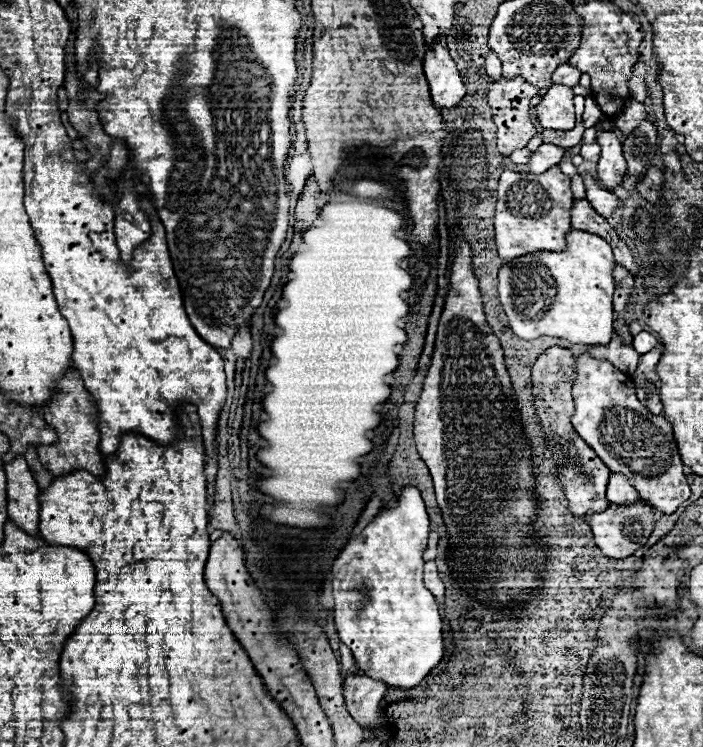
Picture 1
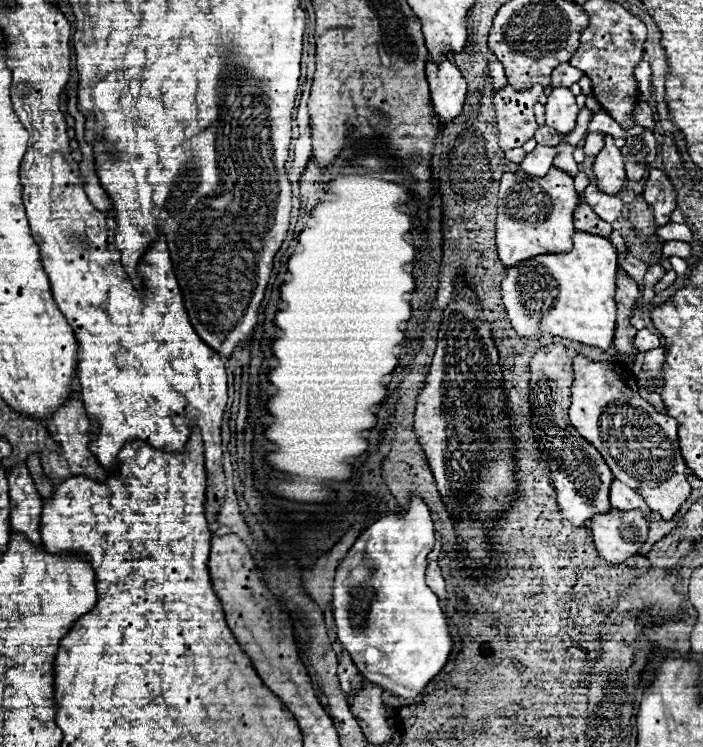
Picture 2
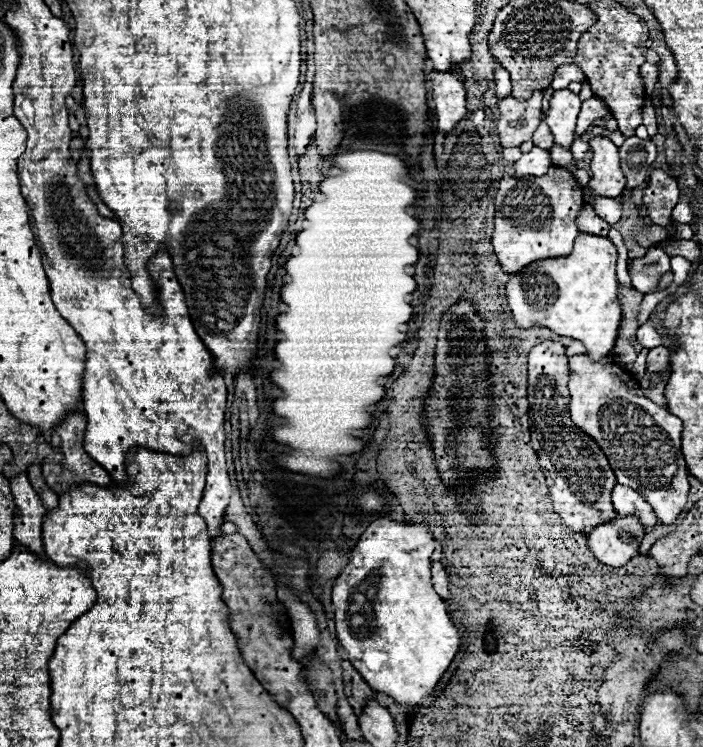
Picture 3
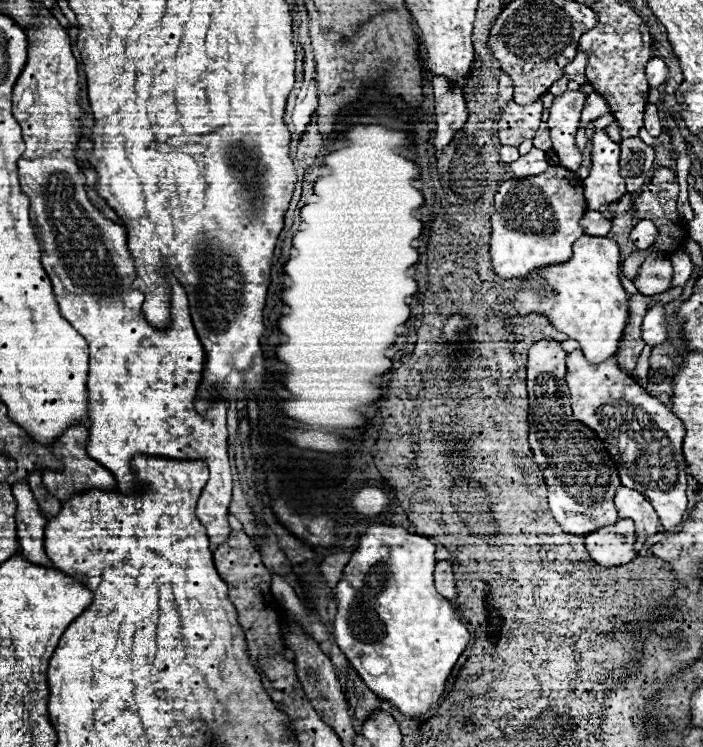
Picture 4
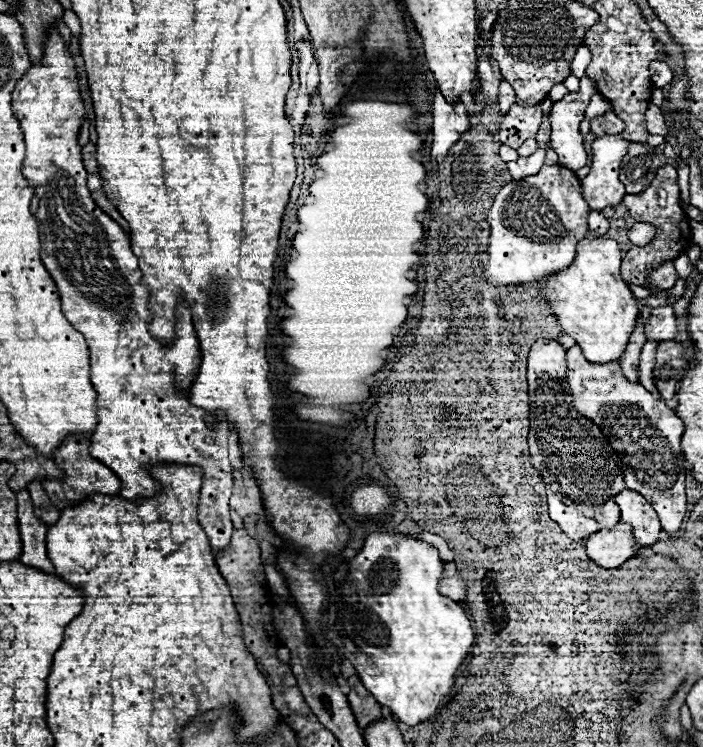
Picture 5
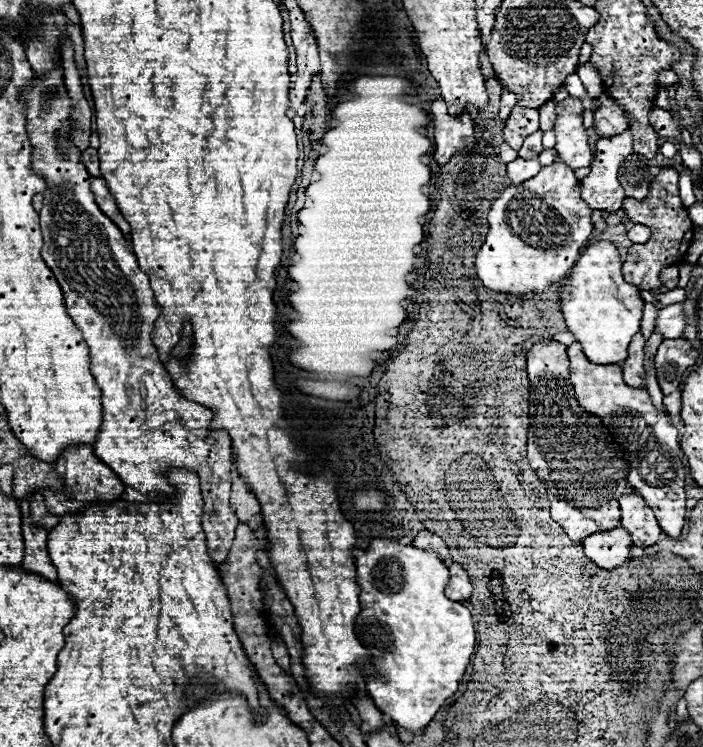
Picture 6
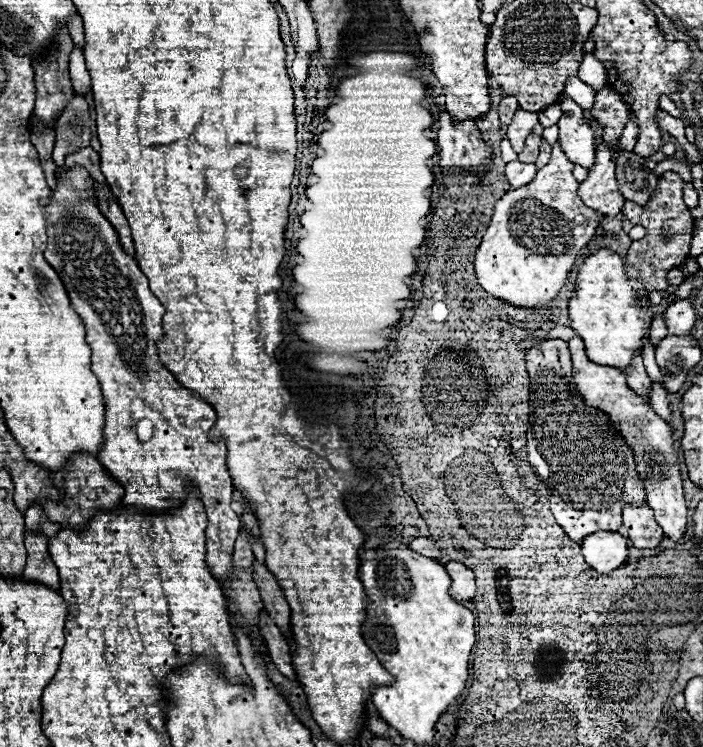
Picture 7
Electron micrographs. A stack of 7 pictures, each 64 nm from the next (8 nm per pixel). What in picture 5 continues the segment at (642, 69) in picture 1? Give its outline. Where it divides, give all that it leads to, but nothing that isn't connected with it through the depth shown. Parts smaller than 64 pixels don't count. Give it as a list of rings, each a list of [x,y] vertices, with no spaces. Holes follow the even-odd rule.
[[[654,62],[652,64],[652,82],[656,88],[664,88],[668,84],[672,84],[674,76],[672,76],[672,70],[664,64],[664,62]]]

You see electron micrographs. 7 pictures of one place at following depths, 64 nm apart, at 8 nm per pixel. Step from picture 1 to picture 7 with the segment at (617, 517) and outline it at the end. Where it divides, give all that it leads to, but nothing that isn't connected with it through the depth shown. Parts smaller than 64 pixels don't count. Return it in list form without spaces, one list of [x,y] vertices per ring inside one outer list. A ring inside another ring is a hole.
[[[594,532],[592,536],[586,536],[580,546],[588,566],[600,574],[620,568],[628,558],[628,538],[618,532]]]

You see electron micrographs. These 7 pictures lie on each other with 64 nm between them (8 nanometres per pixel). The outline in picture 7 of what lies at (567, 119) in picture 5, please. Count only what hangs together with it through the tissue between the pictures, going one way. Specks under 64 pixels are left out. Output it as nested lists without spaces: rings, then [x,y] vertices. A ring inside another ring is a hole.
[[[566,98],[560,102],[562,106],[562,118],[558,120],[560,128],[560,146],[566,152],[566,156],[584,168],[592,168],[594,164],[594,152],[596,152],[596,134],[594,130],[584,122],[582,108]]]

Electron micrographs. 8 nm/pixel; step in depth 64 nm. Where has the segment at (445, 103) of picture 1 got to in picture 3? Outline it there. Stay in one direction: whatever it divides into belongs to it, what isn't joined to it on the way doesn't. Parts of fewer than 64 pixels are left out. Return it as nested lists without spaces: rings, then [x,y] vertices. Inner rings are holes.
[[[430,72],[438,132],[444,136],[466,116],[464,86],[458,72]]]

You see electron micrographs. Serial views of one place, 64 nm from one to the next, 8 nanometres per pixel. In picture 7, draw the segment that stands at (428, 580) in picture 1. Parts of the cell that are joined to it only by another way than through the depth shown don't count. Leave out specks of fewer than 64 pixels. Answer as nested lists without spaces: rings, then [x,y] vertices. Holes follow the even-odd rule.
[[[448,562],[446,570],[452,578],[452,586],[450,586],[450,596],[454,600],[472,600],[474,592],[476,592],[476,582],[474,582],[474,572],[460,564],[460,562]]]

